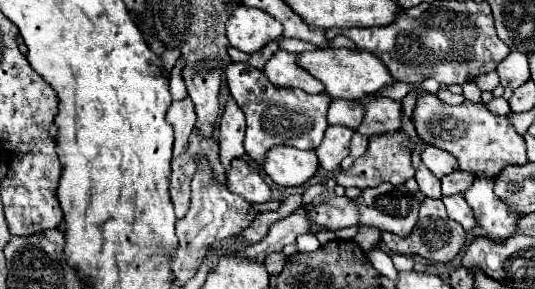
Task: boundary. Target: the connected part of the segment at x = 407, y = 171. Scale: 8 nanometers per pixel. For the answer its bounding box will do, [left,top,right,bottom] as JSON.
[336,131,414,187]

